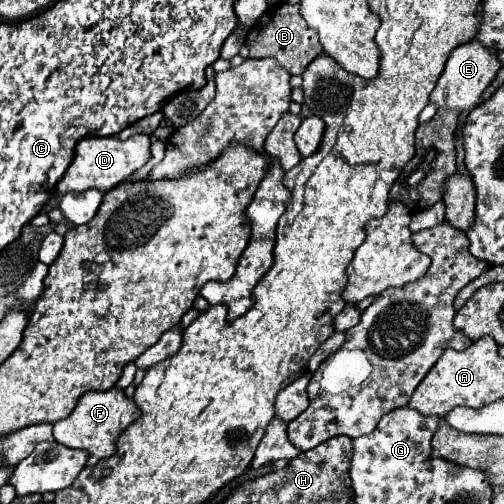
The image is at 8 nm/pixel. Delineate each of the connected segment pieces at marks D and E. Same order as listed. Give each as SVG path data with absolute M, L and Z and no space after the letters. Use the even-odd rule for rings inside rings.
M136 134L128 140L118 138L84 138L74 148L74 160L68 166L66 174L56 184L56 192L60 196L74 192L86 192L90 188L96 188L100 192L108 192L120 182L128 180L138 168L142 168L150 160L150 138L146 134Z
M472 38L472 42L462 44L458 48L452 50L446 68L440 76L440 80L436 82L436 88L430 94L430 100L438 106L438 108L448 108L448 110L458 110L458 112L470 112L478 106L482 92L490 86L490 82L496 78L496 72L500 70L500 60L498 60L498 52L488 52L482 44L476 44L476 40Z

